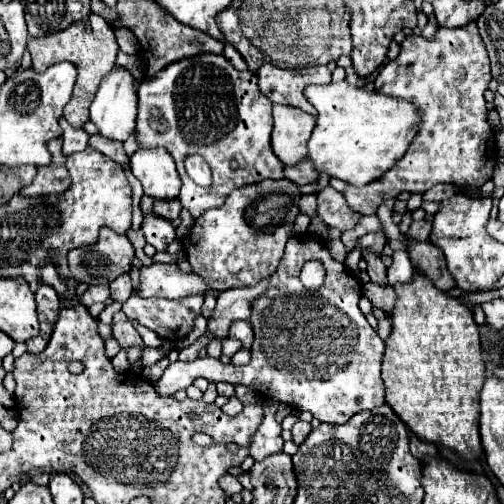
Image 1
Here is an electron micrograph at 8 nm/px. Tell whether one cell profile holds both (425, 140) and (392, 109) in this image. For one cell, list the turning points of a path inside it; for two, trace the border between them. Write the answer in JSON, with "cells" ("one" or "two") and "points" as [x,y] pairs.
{"cells":"two","points":[[383,176],[407,151],[409,144],[411,144],[416,136],[418,125],[420,124],[420,116],[416,106],[412,105],[411,102],[375,91]]}

